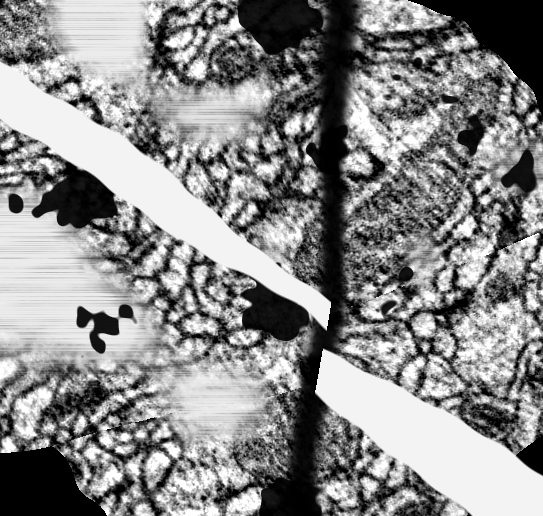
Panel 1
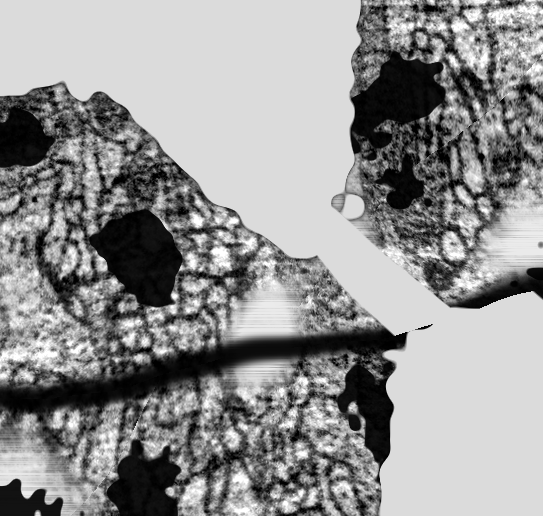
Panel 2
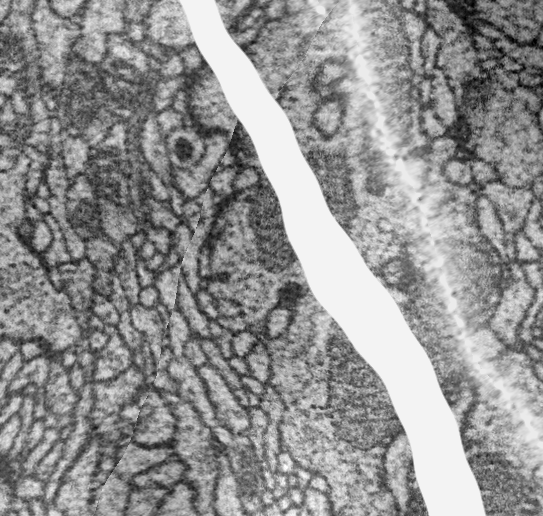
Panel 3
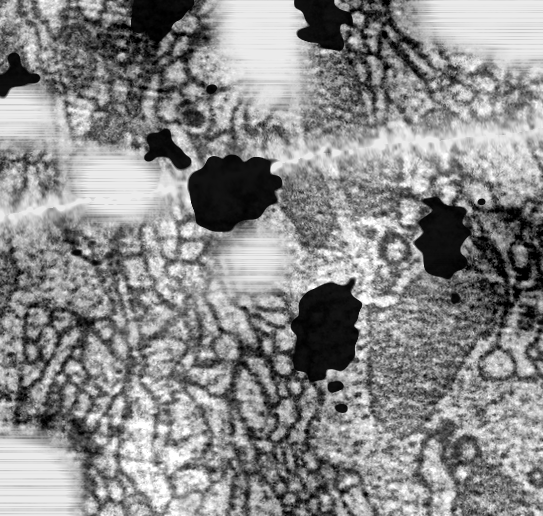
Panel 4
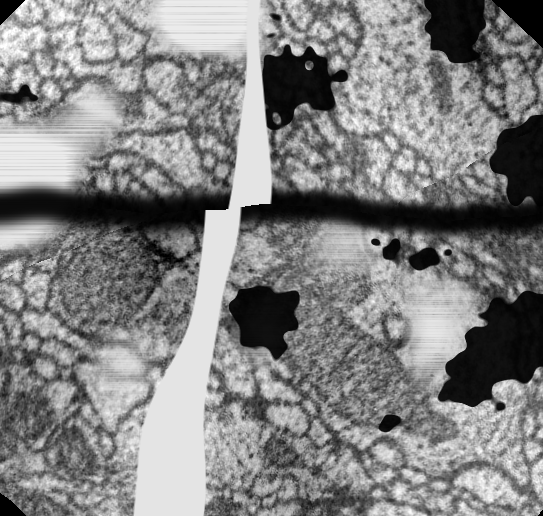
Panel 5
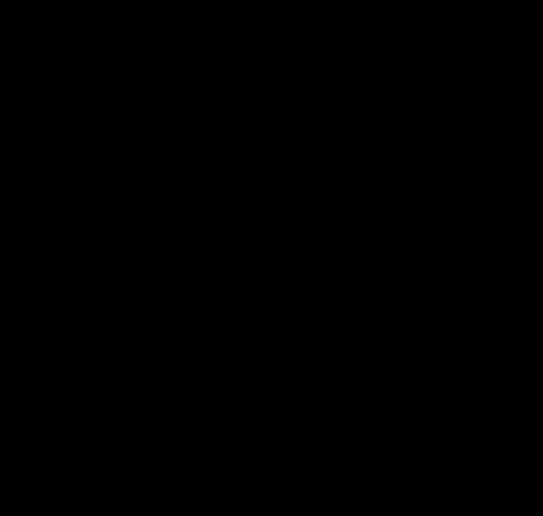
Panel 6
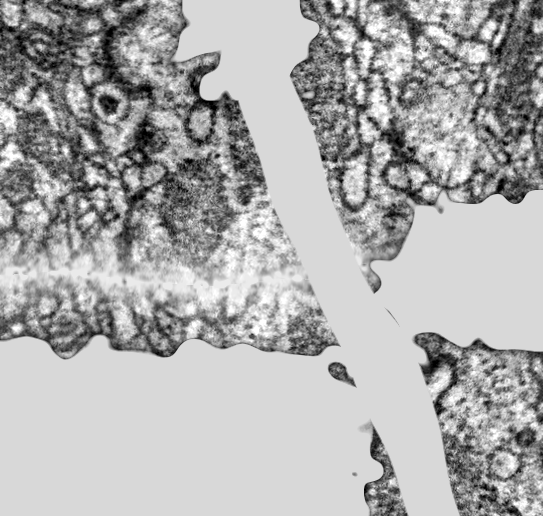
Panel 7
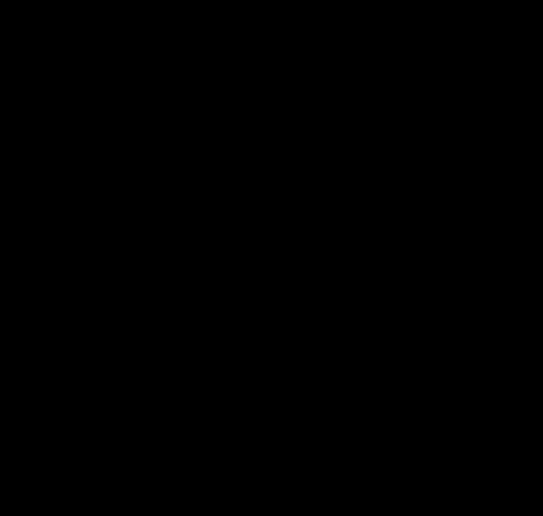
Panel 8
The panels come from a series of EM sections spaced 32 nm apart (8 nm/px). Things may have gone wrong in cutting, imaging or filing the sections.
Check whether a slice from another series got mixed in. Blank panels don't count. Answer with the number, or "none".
none

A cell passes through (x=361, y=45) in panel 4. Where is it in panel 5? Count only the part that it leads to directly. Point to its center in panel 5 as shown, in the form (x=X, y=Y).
(x=385, y=453)

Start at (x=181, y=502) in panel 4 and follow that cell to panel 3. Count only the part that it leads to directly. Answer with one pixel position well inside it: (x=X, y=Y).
(x=147, y=501)

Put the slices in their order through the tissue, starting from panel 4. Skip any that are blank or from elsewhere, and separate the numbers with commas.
4, 2, 1, 3, 7, 5

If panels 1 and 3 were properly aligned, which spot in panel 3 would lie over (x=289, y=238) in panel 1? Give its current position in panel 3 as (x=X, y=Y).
(x=246, y=243)

